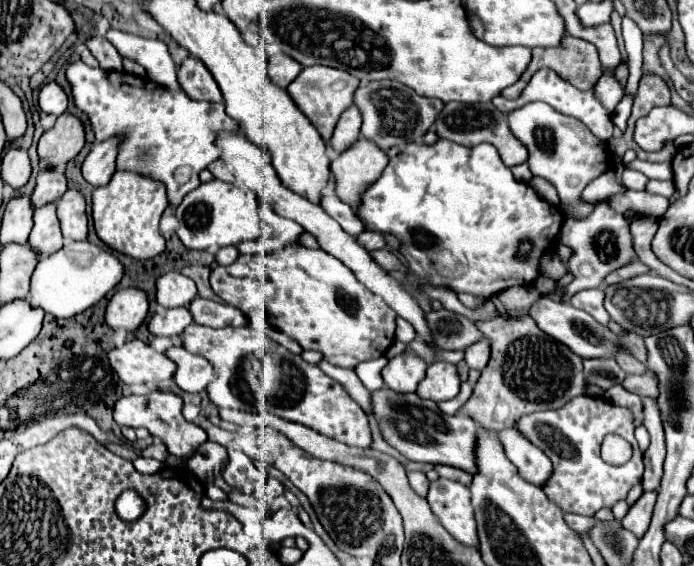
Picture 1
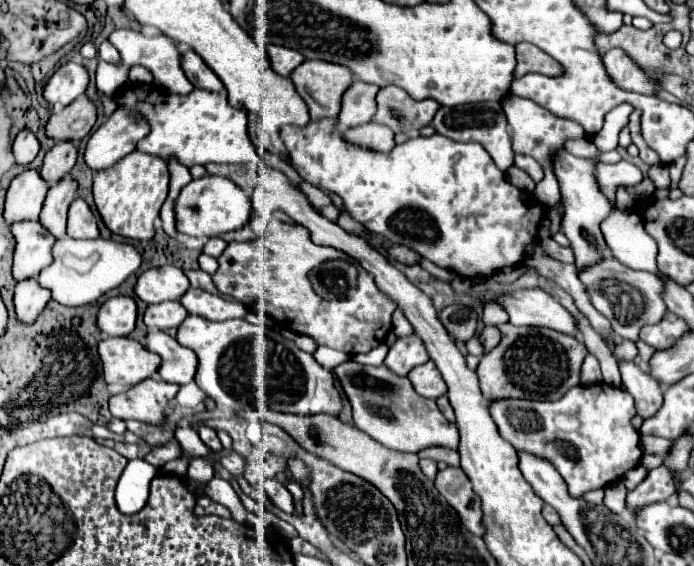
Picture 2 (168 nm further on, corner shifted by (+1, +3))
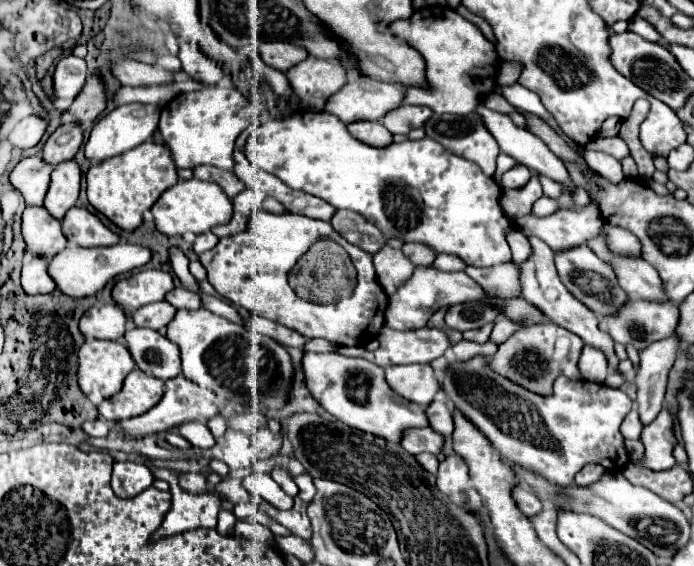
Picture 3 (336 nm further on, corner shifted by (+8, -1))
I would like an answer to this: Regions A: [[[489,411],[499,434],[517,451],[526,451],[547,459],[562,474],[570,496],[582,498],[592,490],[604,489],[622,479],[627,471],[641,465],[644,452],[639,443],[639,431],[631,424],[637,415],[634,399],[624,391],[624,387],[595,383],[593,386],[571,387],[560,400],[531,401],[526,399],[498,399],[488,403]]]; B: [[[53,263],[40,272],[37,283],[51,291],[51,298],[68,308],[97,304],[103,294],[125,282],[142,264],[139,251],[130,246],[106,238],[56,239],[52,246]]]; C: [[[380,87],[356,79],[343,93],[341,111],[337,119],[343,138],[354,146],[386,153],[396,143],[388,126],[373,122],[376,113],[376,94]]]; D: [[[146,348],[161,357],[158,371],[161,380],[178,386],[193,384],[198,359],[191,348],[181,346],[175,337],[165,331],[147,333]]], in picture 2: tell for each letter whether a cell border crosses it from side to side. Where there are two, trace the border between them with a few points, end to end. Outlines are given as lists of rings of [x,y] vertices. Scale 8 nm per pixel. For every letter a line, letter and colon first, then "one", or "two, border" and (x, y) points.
A: one
B: one
C: two, border (371, 121), (357, 125), (343, 130)
D: one

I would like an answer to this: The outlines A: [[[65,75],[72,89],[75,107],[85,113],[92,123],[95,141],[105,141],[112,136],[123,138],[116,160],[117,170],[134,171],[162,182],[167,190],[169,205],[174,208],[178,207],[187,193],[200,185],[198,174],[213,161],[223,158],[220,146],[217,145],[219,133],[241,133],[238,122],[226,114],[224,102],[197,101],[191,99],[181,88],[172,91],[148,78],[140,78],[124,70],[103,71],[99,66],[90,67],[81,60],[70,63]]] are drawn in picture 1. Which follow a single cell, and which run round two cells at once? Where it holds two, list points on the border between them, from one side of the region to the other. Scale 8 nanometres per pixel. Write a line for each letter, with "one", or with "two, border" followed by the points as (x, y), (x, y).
A: one

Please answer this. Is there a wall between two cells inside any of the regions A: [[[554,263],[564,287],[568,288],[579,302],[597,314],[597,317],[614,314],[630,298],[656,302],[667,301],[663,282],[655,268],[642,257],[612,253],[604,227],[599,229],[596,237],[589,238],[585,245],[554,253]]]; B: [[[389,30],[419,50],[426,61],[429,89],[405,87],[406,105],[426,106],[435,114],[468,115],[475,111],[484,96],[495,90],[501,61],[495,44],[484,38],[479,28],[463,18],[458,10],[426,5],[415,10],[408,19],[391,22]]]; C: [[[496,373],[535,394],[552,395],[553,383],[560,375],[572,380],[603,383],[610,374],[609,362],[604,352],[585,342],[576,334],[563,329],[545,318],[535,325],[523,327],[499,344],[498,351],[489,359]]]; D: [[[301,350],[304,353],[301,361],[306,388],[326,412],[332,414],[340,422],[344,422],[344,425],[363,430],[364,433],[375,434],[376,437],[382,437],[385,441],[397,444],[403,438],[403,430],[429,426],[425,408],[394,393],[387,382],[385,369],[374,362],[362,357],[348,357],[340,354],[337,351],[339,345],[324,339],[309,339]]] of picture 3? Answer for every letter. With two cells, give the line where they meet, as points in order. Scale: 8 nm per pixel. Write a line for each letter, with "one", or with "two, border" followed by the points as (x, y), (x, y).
A: two, border (585, 245), (611, 267), (619, 287), (629, 298)
B: one
C: two, border (585, 344), (580, 350), (576, 364), (581, 378)
D: two, border (303, 351), (320, 351), (336, 351)

